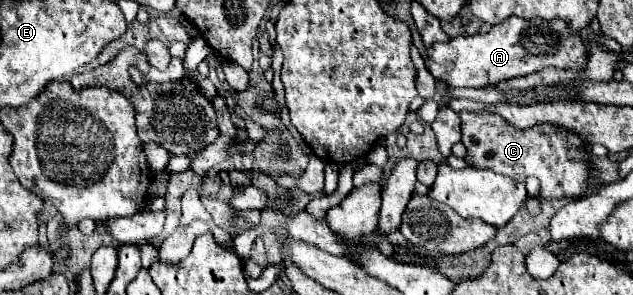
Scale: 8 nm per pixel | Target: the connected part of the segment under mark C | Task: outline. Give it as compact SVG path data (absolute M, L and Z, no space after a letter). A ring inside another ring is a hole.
M460 112L460 120L462 142L468 148L466 160L470 166L494 170L514 180L526 180L528 176L536 176L540 180L540 196L544 200L584 196L590 182L590 164L588 154L584 152L584 142L580 142L576 134L556 132L556 128L548 128L548 124L518 130L512 128L506 120L500 120L500 116L488 114L480 116Z

